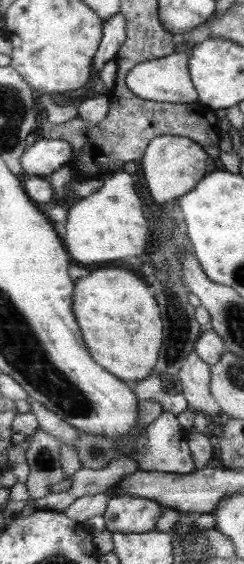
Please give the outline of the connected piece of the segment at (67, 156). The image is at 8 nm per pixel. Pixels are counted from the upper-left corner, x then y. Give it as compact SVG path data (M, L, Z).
M41 139L27 146L20 158L22 170L27 176L49 179L54 172L70 164L72 145L64 140Z

